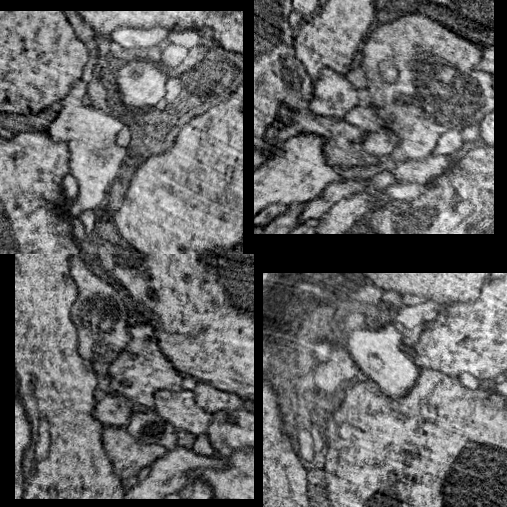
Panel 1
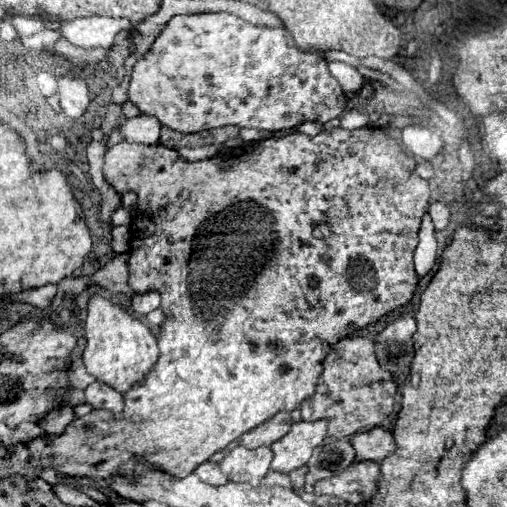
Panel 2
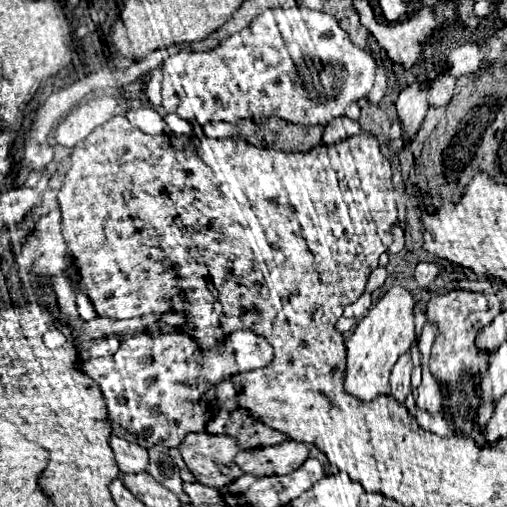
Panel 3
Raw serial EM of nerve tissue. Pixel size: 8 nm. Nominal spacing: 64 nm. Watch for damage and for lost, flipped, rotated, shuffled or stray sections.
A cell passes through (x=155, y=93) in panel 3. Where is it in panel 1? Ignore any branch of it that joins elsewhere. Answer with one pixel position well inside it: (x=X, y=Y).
(x=414, y=316)

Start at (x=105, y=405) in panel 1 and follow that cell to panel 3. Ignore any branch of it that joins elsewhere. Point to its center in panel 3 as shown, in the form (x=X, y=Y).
(x=129, y=458)

